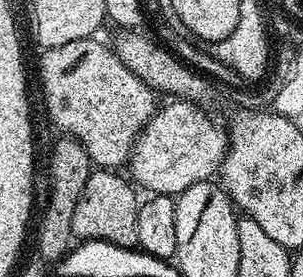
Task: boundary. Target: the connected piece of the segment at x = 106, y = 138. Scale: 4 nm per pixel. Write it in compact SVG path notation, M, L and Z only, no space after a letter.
M96 37L83 40L71 40L71 44L63 44L59 48L44 51L41 58L41 90L45 93L45 110L48 121L61 129L60 133L72 136L82 142L94 167L106 170L117 170L128 163L133 145L141 135L148 122L159 109L159 98L146 82L139 80L123 60L119 60L116 49L97 42Z

